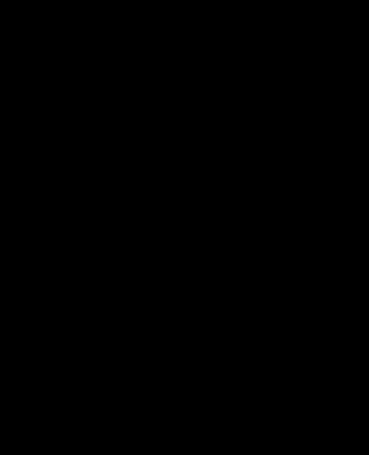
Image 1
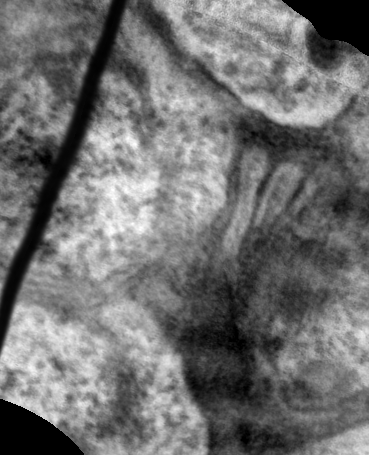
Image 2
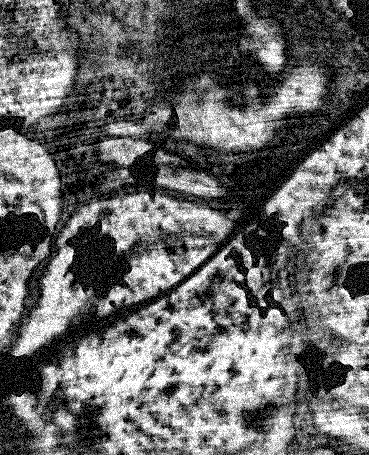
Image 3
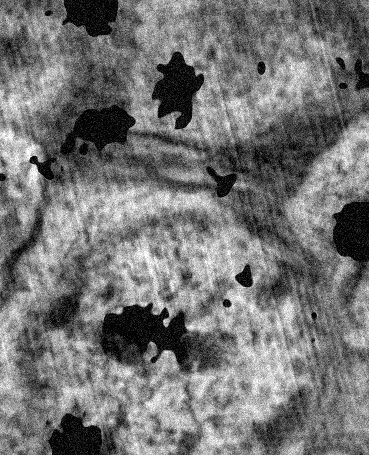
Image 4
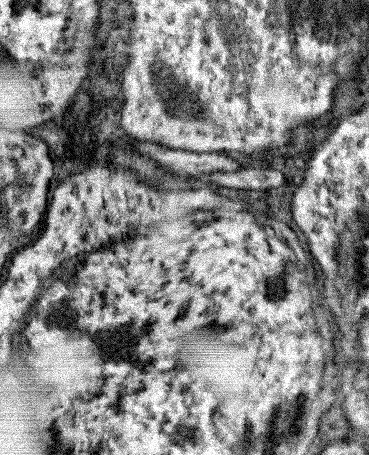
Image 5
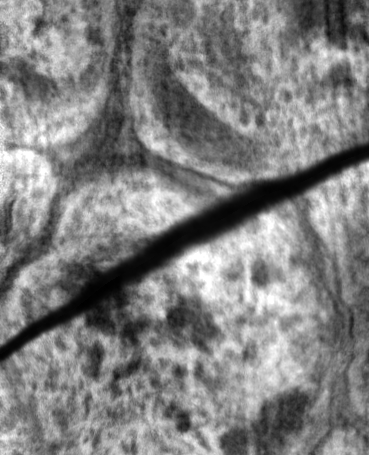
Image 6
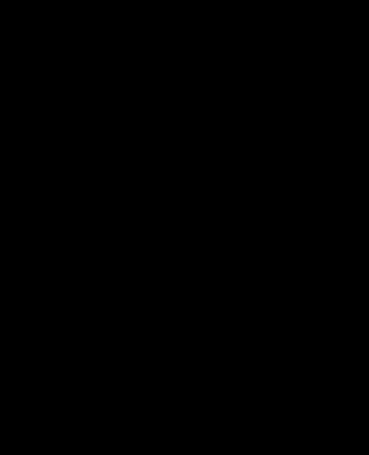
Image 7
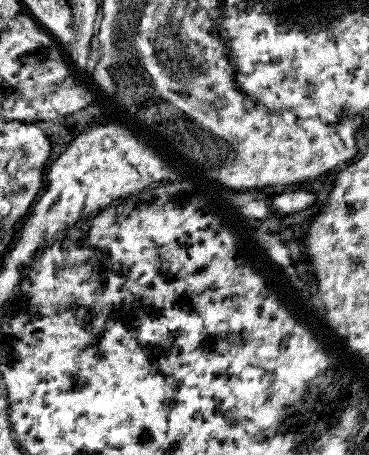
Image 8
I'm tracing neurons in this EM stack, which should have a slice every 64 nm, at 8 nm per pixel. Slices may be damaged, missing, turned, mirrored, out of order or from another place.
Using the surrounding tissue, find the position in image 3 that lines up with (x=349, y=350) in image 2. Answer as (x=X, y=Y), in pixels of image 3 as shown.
(x=226, y=12)

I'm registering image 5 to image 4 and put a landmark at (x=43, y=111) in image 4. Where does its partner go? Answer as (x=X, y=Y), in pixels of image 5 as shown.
(x=45, y=112)

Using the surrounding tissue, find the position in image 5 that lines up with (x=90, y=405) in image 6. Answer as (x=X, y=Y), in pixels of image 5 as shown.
(x=88, y=418)

